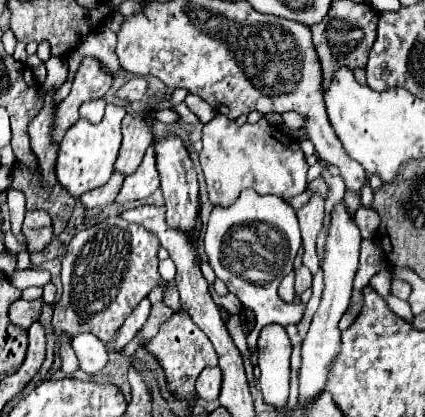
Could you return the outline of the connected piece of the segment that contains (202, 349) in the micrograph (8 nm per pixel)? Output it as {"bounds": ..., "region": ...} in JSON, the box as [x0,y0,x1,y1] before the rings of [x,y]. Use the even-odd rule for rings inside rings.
{"bounds":[144,312,218,400],"region":[[[186,312],[174,314],[164,326],[160,326],[158,334],[152,340],[144,342],[144,346],[162,366],[166,382],[168,382],[168,390],[178,400],[196,398],[194,382],[196,382],[198,374],[204,368],[218,364],[218,356],[216,356],[216,350],[212,348],[212,342],[204,336],[204,332],[200,332],[200,328],[196,328],[196,324],[192,322],[192,318]]]}

